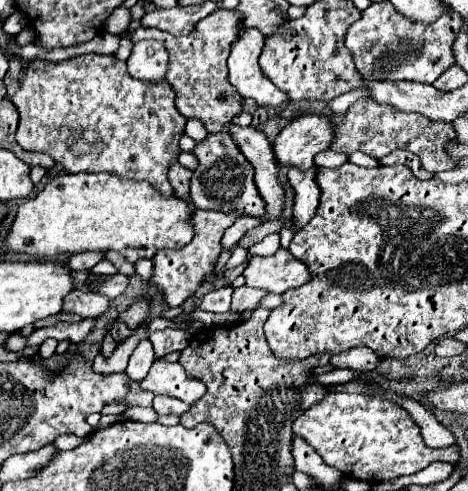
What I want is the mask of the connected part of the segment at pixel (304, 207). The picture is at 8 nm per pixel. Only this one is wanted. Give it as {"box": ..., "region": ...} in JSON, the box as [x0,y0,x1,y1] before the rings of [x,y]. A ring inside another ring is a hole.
{"box":[288,168,320,232],"region":[[[316,168],[308,170],[308,172],[300,172],[300,170],[288,170],[288,182],[294,188],[294,224],[292,230],[298,232],[302,230],[314,216],[316,208],[318,208],[318,198],[320,198],[320,190],[314,182],[314,174]]]}

